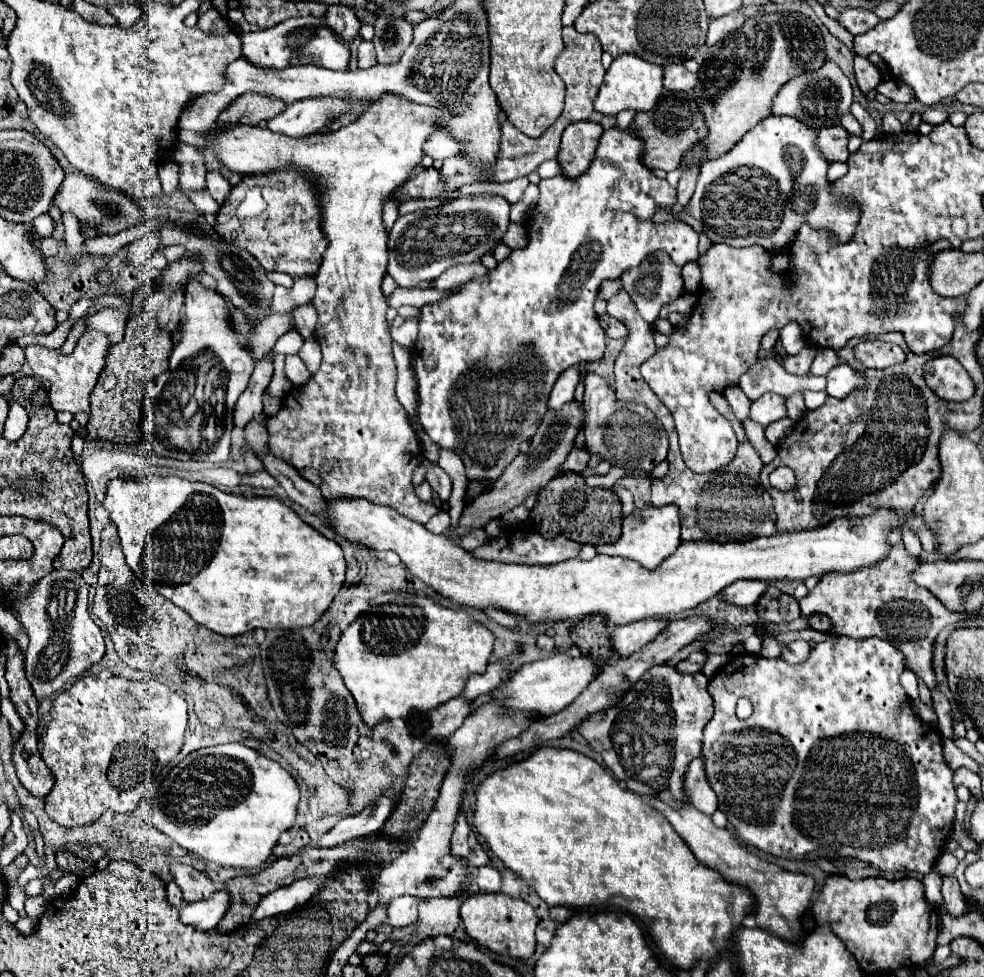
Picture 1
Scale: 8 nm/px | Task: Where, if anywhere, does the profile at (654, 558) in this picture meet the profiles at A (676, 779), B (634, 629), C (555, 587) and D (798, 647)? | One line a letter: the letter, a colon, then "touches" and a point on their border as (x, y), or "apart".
A: apart
B: apart
C: touches (637, 561)
D: apart

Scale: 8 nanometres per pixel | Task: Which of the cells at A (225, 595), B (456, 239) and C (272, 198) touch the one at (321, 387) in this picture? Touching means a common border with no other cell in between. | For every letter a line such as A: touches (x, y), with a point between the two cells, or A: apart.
A: apart
B: touches (387, 252)
C: touches (317, 201)

